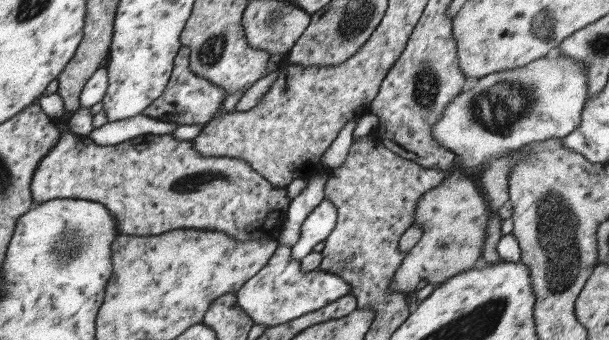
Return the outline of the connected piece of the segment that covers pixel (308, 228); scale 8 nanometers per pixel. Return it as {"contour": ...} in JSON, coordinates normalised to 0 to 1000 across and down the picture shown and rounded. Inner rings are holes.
{"contour":[[[530,585],[494,659],[494,694],[479,726],[479,762],[498,765],[514,741],[521,715],[537,703],[552,662],[553,632],[553,612],[547,597]]]}

